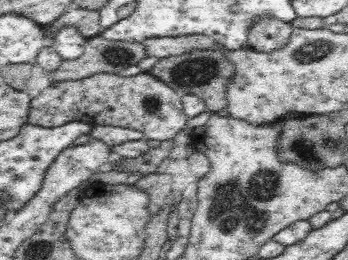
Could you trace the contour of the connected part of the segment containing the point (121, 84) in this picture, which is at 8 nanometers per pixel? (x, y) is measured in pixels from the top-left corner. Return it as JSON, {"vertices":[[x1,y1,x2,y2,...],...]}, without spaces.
{"vertices":[[99,72,83,79,53,83,33,98,28,123,39,127,59,127,73,120,94,125,129,127,144,133,148,139,172,140,181,129,186,129,189,116,183,111,181,95,159,78,142,72,135,76]]}

